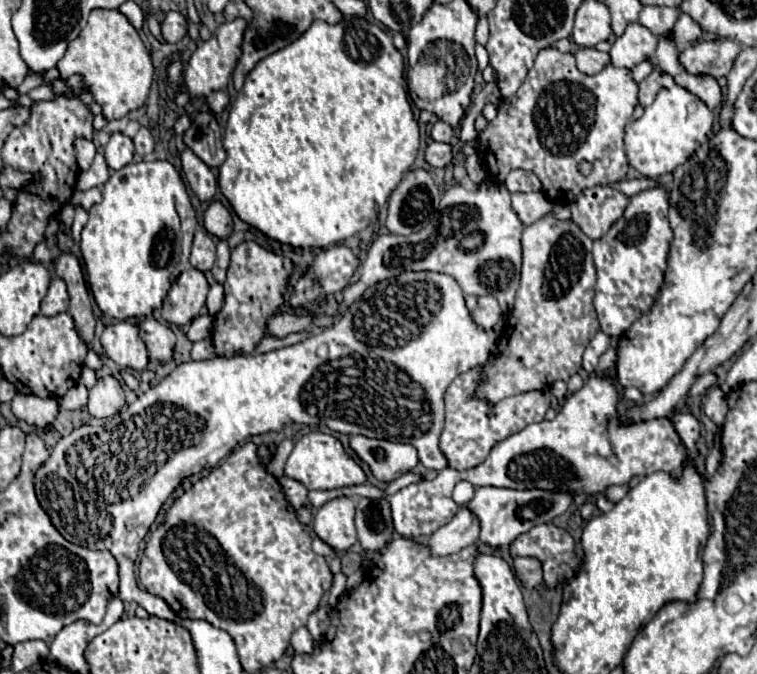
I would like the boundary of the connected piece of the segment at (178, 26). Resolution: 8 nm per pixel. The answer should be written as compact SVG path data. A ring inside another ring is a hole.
M167 12L161 22L161 34L169 44L179 42L187 32L187 20L179 12Z

